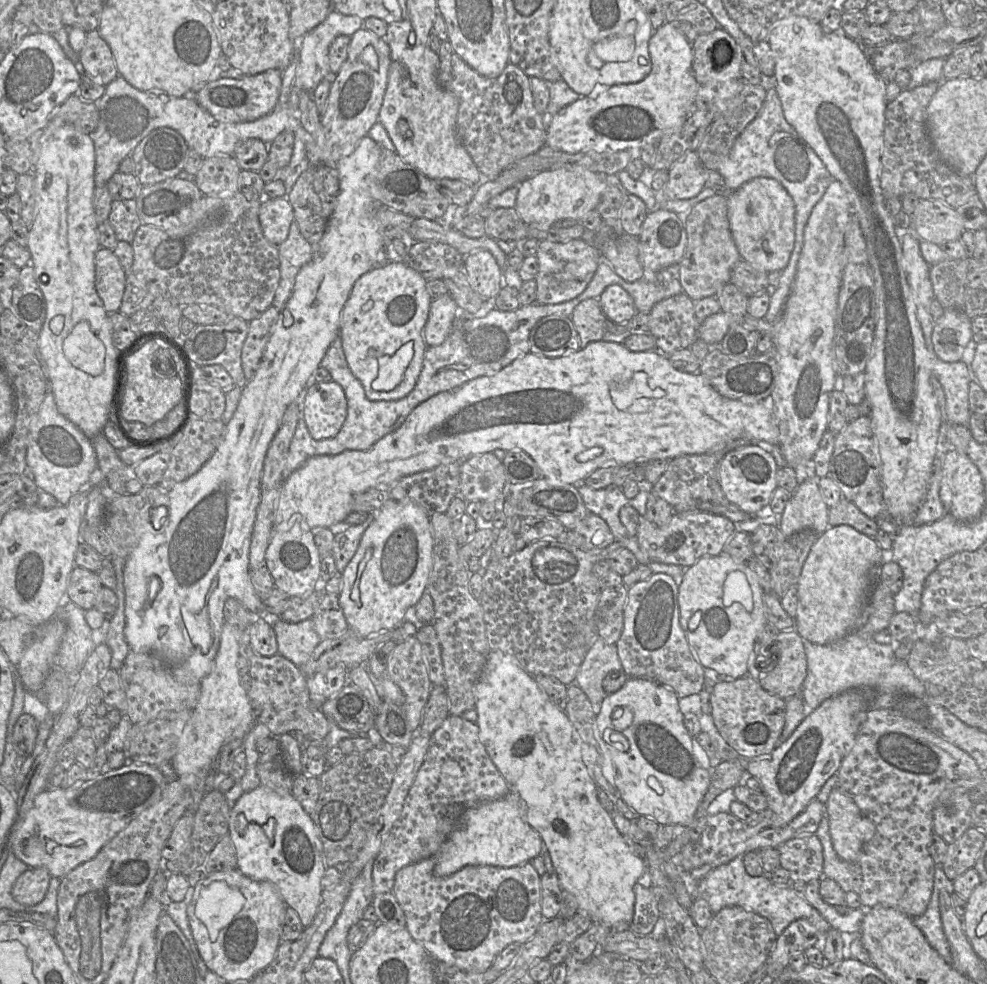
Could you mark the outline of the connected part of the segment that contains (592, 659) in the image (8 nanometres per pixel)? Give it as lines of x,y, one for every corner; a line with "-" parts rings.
597,637
588,650
582,662
575,683
587,695
590,702
599,707
607,693
602,682
611,671
623,670
618,656
616,644
607,644
601,637

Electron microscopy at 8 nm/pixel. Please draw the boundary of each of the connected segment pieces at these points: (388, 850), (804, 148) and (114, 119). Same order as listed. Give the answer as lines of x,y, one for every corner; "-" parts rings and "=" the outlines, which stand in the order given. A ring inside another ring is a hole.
449,715
430,735
428,751
406,796
402,812
374,859
373,893
392,892
397,871
434,857
465,810
481,802
504,798
509,792
509,785
480,740
478,725
461,716
=
775,88
767,89
764,103
758,115
737,137
730,153
722,161
717,172
723,177
728,191
737,190
754,178
766,177
777,180
794,201
794,248
787,266
781,272
778,287
770,295
768,312
763,317
767,322
773,322
780,316
783,305
791,292
803,248
804,231
811,212
835,179
814,150
786,121
=
117,76
105,87
103,96
94,102
99,111
99,123
96,129
89,135
92,138
95,147
95,187
107,184
108,180
118,172
121,161
126,157
131,156
131,153
136,146
151,131
161,127
169,127
178,131
186,140
190,150
196,151
203,158
210,158
214,156
234,156
234,150
239,141
249,138
257,138
267,144
270,144
282,131
290,130
294,134
294,147
291,160
285,168
278,170
278,178
283,180
286,195
288,195
298,177
313,162
314,141
311,134
302,126
299,119
298,109
297,111
292,109
289,99
290,97
288,97
285,104
277,102
277,105
269,114
254,121
226,122
217,119
202,108
193,96
171,97
164,91
141,91
130,85
122,76

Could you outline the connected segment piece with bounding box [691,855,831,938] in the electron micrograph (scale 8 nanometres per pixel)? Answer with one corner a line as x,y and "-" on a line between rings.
742,855
713,868
696,885
691,885
691,896
693,899
706,900
712,914
718,913
727,906
739,906
747,911
757,913
771,922
777,937
790,923
798,919
808,920
822,934
822,938
831,928
830,924
805,900
798,890
792,887
779,887
766,874
757,877
749,875
745,869

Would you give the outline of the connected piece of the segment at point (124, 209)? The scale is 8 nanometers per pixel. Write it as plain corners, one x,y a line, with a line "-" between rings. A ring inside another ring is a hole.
135,199
113,200
108,221
118,241
131,243
141,222

